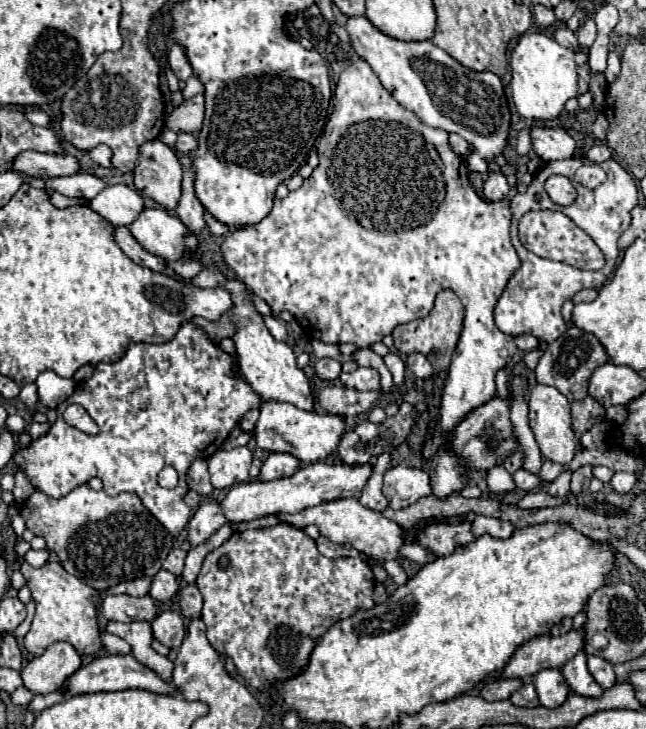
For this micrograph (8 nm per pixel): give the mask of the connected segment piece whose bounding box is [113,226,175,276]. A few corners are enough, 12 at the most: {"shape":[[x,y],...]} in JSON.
{"shape":[[117,226],[115,242],[135,264],[155,272],[175,272],[165,260],[145,252],[127,226]]}

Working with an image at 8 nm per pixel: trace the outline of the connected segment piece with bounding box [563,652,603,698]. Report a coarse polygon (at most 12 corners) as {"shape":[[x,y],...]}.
{"shape":[[585,652],[563,666],[575,694],[603,696],[603,688],[587,670]]}

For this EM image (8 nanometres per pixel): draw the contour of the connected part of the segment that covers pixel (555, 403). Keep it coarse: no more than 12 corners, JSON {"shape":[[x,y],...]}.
{"shape":[[535,384],[529,422],[545,460],[569,464],[577,438],[569,400]]}

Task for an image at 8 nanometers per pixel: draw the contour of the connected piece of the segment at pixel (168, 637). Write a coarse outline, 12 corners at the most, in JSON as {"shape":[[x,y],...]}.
{"shape":[[161,612],[153,622],[153,636],[179,648],[185,626],[177,612]]}

